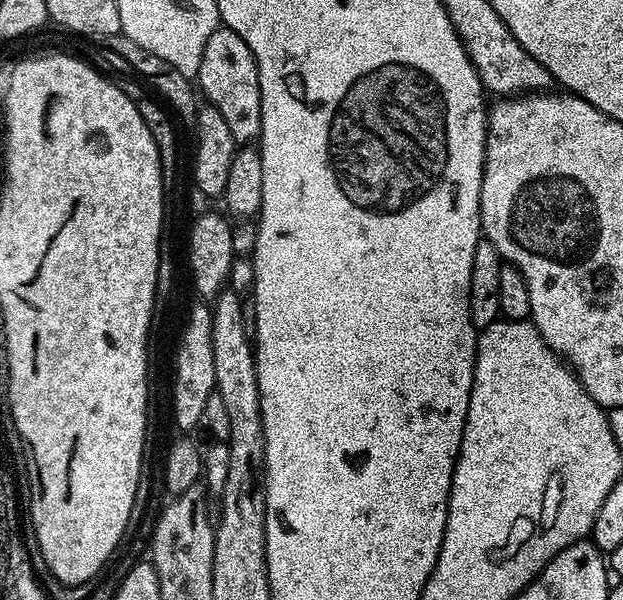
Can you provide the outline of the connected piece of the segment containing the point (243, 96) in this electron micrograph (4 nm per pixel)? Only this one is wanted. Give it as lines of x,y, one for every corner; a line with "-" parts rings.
220,26
212,38
208,38
208,46
204,46
204,58
200,58
196,84
201,95
210,99
207,101
212,107
220,110
224,122
228,122
228,130
232,130
232,138
239,145
249,145
261,137
260,74
256,70
256,58
240,34

